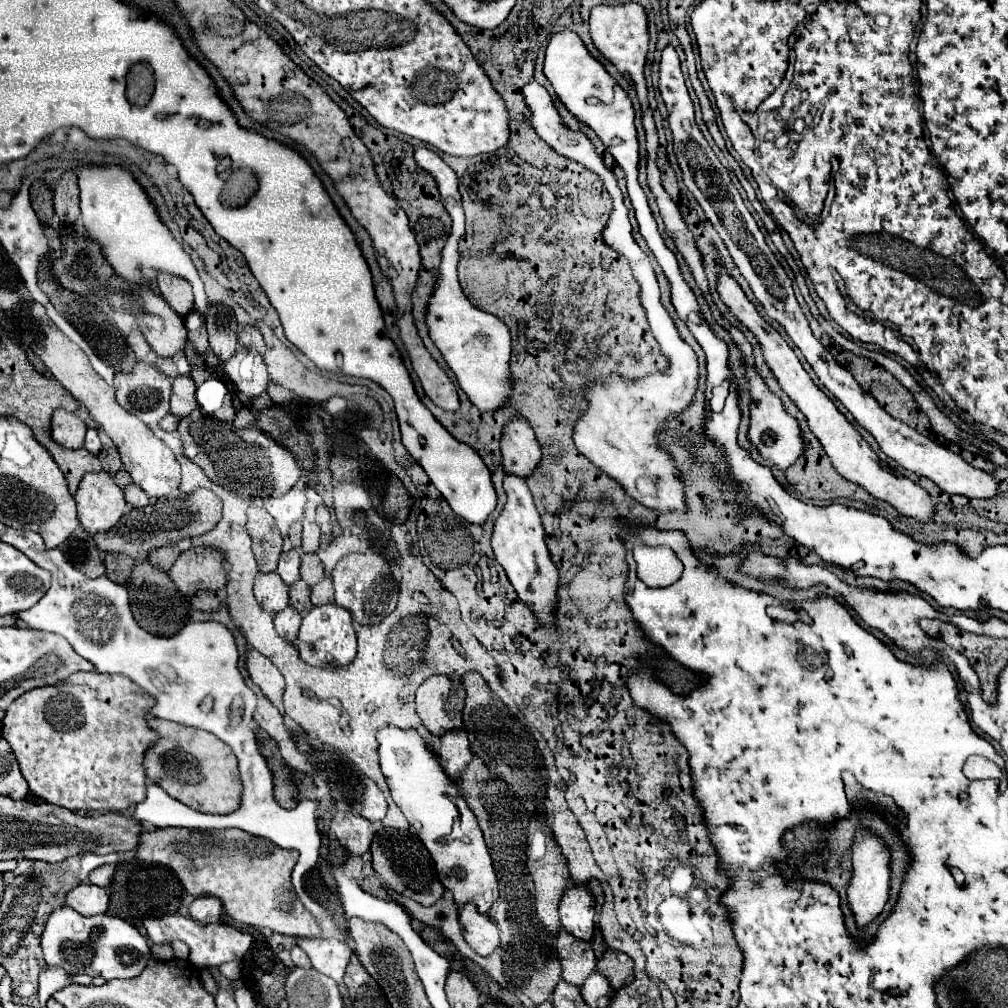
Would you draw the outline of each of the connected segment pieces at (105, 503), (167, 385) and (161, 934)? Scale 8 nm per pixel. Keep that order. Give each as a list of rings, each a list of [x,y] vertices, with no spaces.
[[[107,472],[87,474],[75,492],[75,500],[79,522],[89,534],[111,530],[127,506],[123,490]]]
[[[137,362],[131,372],[119,372],[115,390],[117,402],[151,428],[169,412],[171,380],[153,366]]]
[[[165,914],[161,918],[145,918],[143,926],[147,930],[147,940],[153,946],[161,946],[161,944],[171,944],[173,940],[181,940],[185,942],[192,950],[192,964],[198,968],[206,968],[208,966],[220,966],[223,962],[243,962],[243,956],[247,954],[247,950],[251,948],[253,938],[245,932],[239,932],[237,928],[229,926],[229,924],[207,924],[201,926],[191,918],[185,918],[181,914]]]

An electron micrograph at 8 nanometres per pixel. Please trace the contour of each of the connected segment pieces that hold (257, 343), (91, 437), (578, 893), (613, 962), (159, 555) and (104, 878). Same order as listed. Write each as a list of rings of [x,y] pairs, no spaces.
[[[243,326],[241,328],[241,332],[239,332],[239,346],[241,348],[253,348],[259,354],[265,352],[263,336],[261,336],[261,332],[255,326]]]
[[[89,428],[89,430],[87,430],[85,448],[87,448],[87,452],[91,452],[91,454],[99,454],[99,450],[101,450],[101,440],[99,440],[95,428]]]
[[[571,886],[565,890],[559,916],[563,930],[577,940],[591,942],[595,938],[595,898],[585,886]]]
[[[605,950],[603,958],[597,960],[597,972],[601,972],[609,980],[613,990],[621,990],[623,986],[629,986],[635,980],[633,960],[617,950]]]
[[[163,546],[163,548],[153,550],[149,560],[151,560],[151,564],[153,564],[155,568],[167,572],[167,570],[175,564],[177,556],[179,556],[179,548],[177,548],[177,546]]]
[[[105,864],[105,866],[99,866],[97,870],[93,870],[87,878],[87,882],[95,884],[95,886],[101,886],[101,888],[109,888],[111,886],[111,880],[113,880],[113,874],[115,874],[117,866],[113,864]]]

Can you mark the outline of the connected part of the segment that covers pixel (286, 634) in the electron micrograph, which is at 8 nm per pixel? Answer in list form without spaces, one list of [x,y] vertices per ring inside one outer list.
[[[287,606],[285,610],[275,614],[275,630],[277,630],[277,634],[281,634],[283,640],[289,640],[289,644],[293,644],[297,640],[299,624],[301,624],[301,614],[295,612],[291,606]]]

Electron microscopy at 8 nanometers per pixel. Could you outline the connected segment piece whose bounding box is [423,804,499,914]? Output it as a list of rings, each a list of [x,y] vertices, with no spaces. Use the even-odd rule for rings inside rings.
[[[465,804],[465,836],[469,842],[449,842],[449,844],[439,844],[439,842],[423,842],[431,854],[431,858],[437,862],[437,874],[441,884],[453,892],[453,900],[457,906],[465,906],[467,902],[473,902],[481,914],[487,914],[489,908],[497,902],[499,890],[497,890],[497,876],[493,870],[493,860],[489,856],[489,850],[485,846],[483,834],[477,826],[477,820],[469,806]]]

